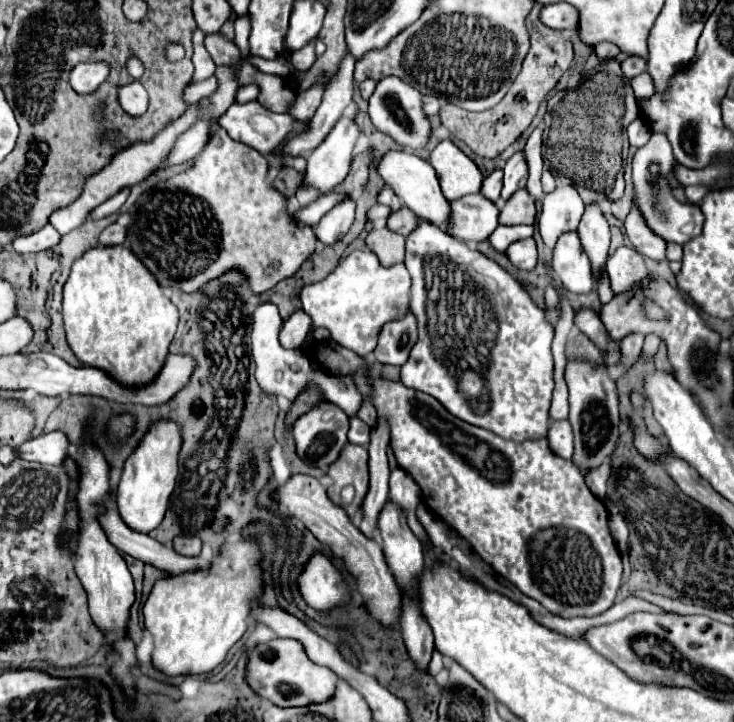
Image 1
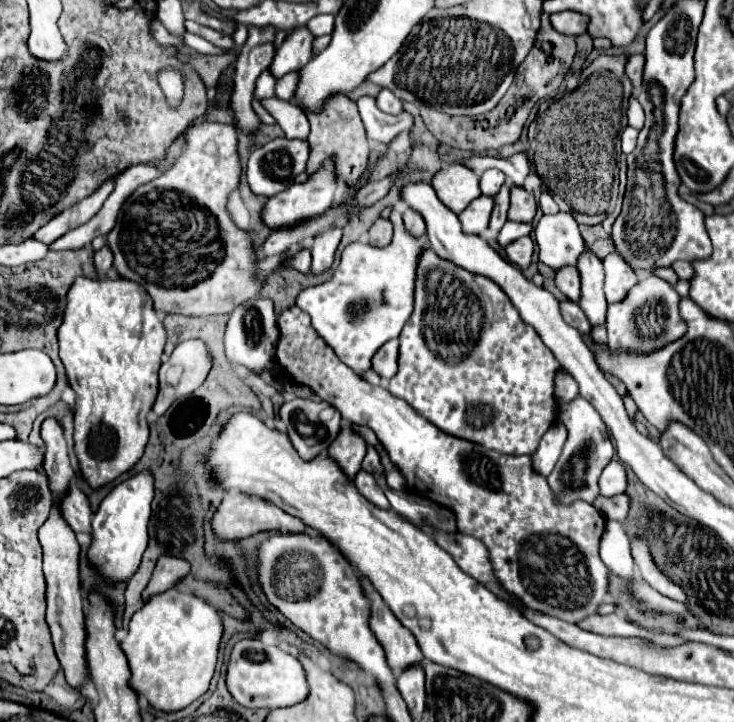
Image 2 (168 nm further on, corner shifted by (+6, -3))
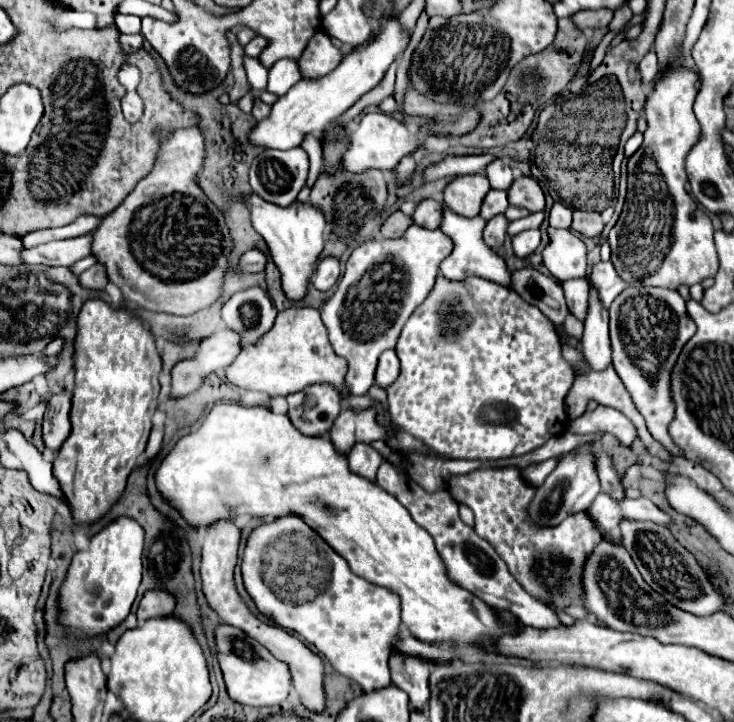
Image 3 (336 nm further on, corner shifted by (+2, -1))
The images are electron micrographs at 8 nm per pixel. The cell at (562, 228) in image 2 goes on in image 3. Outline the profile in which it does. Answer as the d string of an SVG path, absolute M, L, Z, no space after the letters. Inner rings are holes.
M548 229L550 245L542 251L544 265L560 283L586 277L586 245L570 229Z

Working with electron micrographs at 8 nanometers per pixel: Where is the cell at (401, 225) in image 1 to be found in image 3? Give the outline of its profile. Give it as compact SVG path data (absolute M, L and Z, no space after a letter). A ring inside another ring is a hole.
M424 199L414 211L414 223L426 229L438 229L442 221L444 203L438 199Z

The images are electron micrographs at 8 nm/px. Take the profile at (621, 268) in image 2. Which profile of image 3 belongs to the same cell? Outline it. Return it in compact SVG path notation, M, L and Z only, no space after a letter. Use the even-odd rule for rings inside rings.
M598 263L592 267L590 277L588 277L590 285L598 291L600 303L608 309L610 303L624 291L626 283L616 275L612 263Z

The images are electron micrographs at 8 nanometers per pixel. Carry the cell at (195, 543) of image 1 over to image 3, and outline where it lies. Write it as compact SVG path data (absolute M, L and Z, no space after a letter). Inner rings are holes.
M148 591L142 601L140 607L136 611L138 615L138 625L142 625L148 619L154 617L166 617L174 611L174 599L170 595L164 595L162 591Z

